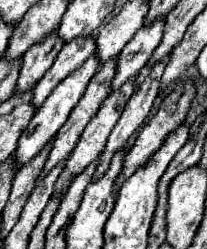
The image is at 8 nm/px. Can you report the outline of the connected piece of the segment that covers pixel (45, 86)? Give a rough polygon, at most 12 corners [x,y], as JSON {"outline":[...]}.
{"outline":[[92,37],[70,41],[36,83],[38,109],[54,87],[80,69],[96,51]]}

